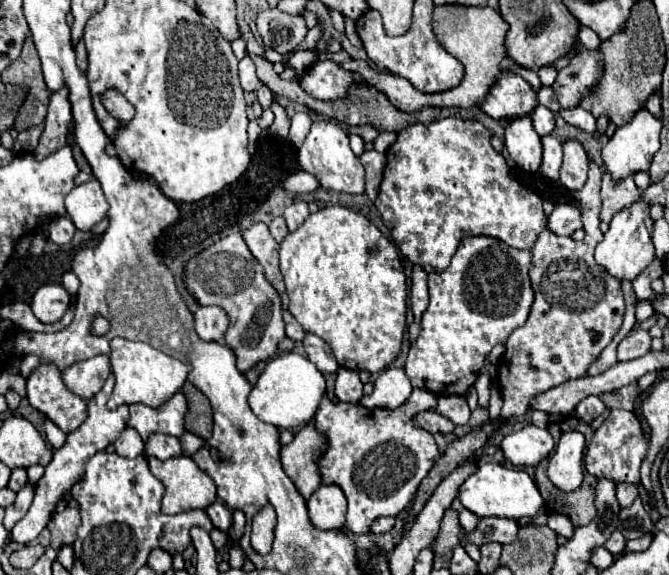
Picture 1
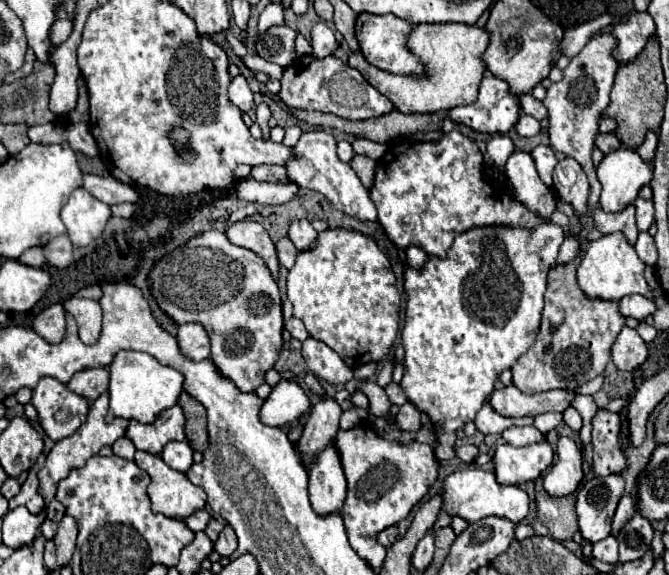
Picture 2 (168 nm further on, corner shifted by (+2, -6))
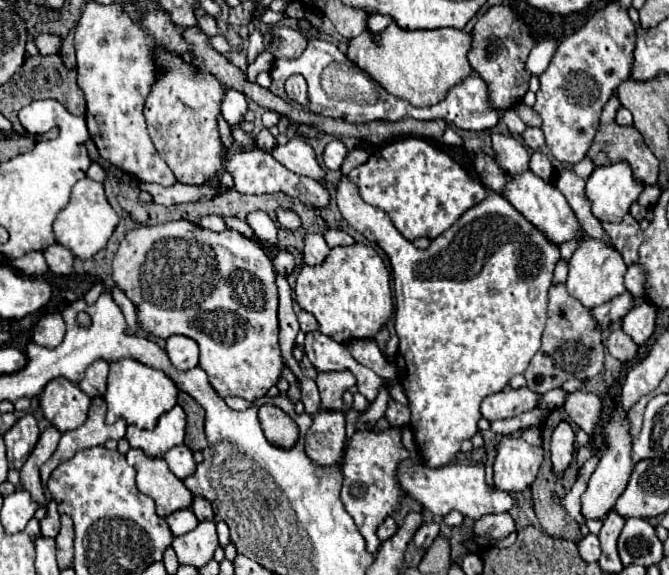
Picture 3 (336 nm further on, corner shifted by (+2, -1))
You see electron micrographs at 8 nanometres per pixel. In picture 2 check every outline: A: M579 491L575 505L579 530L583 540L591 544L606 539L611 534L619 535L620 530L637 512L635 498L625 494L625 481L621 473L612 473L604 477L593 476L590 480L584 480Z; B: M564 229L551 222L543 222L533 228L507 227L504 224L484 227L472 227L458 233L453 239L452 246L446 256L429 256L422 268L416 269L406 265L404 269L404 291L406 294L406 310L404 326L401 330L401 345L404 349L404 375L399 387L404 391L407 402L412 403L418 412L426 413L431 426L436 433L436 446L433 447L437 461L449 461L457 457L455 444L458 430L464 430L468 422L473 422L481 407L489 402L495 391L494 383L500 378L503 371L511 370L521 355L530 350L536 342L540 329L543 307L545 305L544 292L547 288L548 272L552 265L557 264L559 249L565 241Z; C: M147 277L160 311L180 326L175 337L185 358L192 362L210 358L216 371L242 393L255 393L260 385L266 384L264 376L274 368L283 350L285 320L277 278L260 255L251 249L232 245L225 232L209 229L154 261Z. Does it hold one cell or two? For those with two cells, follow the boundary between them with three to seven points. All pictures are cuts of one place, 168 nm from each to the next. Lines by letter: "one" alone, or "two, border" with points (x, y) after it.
A: two, border (624, 493), (619, 498), (611, 518), (611, 533)
B: one
C: two, border (179, 325), (185, 322), (198, 322), (203, 327), (209, 339), (209, 357)

